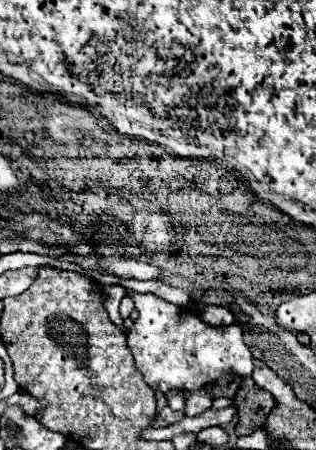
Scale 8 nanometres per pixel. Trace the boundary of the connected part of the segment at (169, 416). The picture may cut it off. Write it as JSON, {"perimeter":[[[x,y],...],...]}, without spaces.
{"perimeter":[[[165,407],[163,411],[157,411],[155,417],[153,417],[153,427],[167,427],[175,421],[181,421],[183,419],[183,413],[181,411],[173,411],[171,407]]]}

